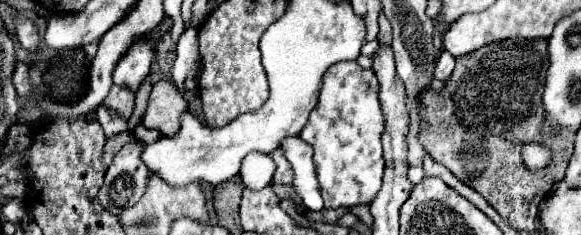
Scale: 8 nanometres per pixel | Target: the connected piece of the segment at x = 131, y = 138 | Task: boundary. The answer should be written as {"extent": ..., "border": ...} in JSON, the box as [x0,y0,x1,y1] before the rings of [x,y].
{"extent":[104,132,136,166],"border":[[[122,132],[122,134],[118,134],[118,136],[112,136],[112,138],[108,138],[108,142],[106,142],[106,146],[104,146],[104,164],[106,166],[110,166],[112,164],[112,160],[114,160],[114,156],[122,150],[122,146],[124,144],[130,144],[130,142],[136,142],[136,136],[134,134],[130,134],[130,132]]]}

